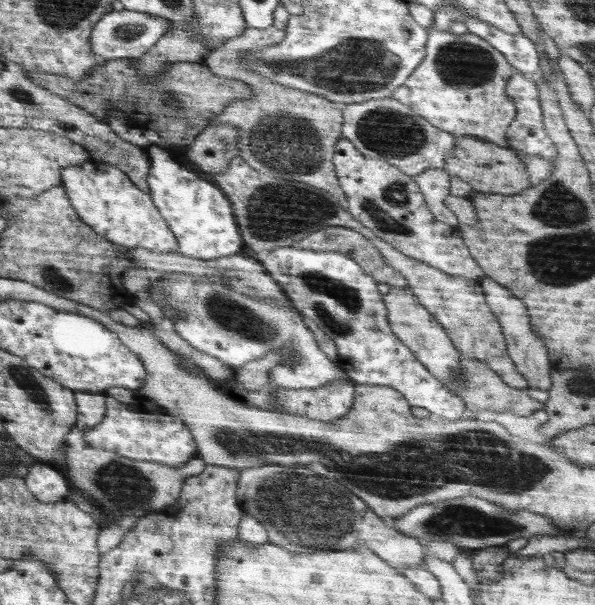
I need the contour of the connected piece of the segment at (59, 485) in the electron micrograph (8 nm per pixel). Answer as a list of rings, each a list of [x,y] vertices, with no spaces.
[[[37,462],[32,465],[24,477],[26,488],[41,503],[57,503],[67,499],[67,480],[61,471],[45,463]]]

